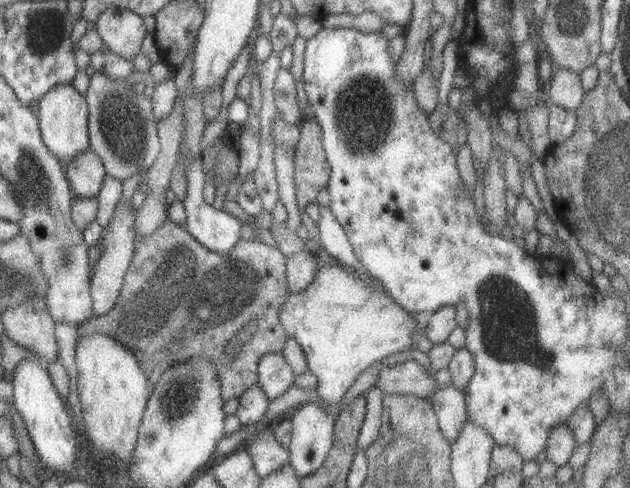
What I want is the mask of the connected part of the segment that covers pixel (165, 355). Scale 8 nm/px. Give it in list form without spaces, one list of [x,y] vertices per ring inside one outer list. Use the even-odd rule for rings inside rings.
[[[167,219],[155,231],[137,241],[114,306],[107,313],[90,318],[77,326],[75,339],[89,336],[93,332],[101,332],[121,342],[123,347],[133,354],[139,369],[149,381],[149,393],[152,392],[155,381],[169,366],[185,363],[191,357],[207,357],[209,363],[215,367],[219,391],[224,402],[227,399],[238,398],[245,389],[256,384],[257,366],[261,356],[266,353],[280,352],[285,344],[285,330],[279,324],[277,313],[288,295],[284,278],[286,257],[277,248],[255,239],[240,239],[226,254],[213,253],[197,243],[193,237],[185,233],[185,230],[183,225]],[[199,309],[203,309],[203,313],[207,313],[207,317],[213,321],[209,323],[209,327],[203,323],[197,323],[197,327],[189,327],[193,319],[199,319],[195,317],[195,313],[201,315]],[[247,322],[253,322],[255,333],[254,337],[245,339],[249,340],[247,345],[251,345],[253,349],[251,367],[235,367],[231,365],[231,357],[225,355],[225,346],[235,336],[235,332],[241,332],[241,328]]]

